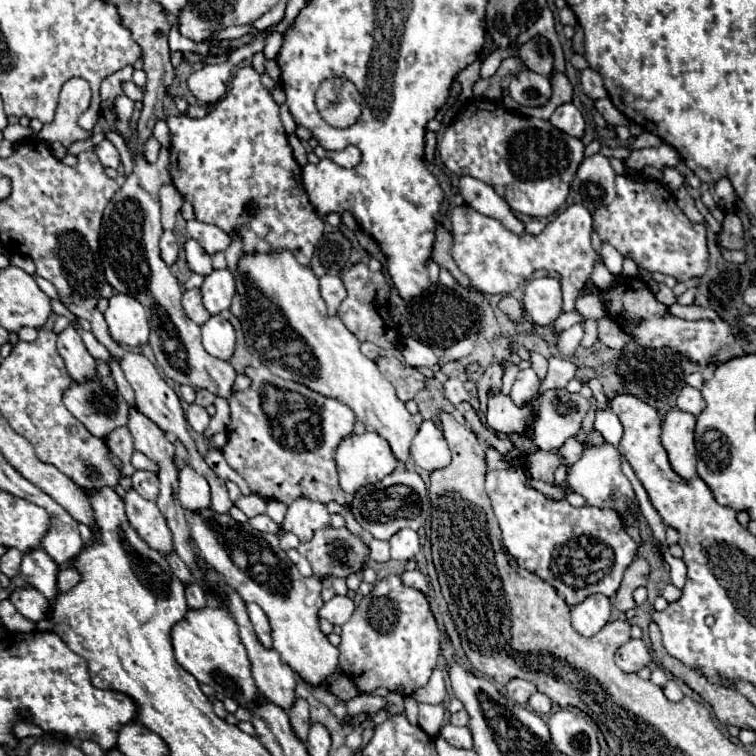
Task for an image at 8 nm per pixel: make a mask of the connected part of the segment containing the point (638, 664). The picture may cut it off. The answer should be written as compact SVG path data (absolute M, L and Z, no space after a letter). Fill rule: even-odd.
M629 639L625 645L619 647L615 661L623 671L637 673L651 661L651 655L649 655L649 649L643 643L643 639Z

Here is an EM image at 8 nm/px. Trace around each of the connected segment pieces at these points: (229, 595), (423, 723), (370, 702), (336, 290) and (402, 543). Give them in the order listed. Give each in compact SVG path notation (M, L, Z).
M199 557L199 565L203 565L203 569L207 569L207 581L215 581L215 585L219 585L219 593L223 593L223 607L231 613L231 617L235 619L237 627L239 627L239 637L241 637L241 643L243 647L247 649L247 655L249 655L249 661L253 665L253 679L255 679L255 685L259 687L259 691L263 693L265 699L269 699L271 703L283 707L285 711L293 705L295 701L295 673L281 663L281 657L279 653L275 653L275 649L267 649L263 645L259 645L259 639L255 637L255 631L253 631L253 625L247 617L247 609L245 609L245 603L243 599L239 597L239 593L235 593L235 589L231 589L231 585L227 585L227 581L223 581L223 577L219 577L219 573L215 573L215 569L211 569L201 557Z
M419 705L419 727L427 733L433 735L437 733L445 723L445 705Z
M363 695L357 699L347 701L347 709L351 715L359 715L359 713L377 713L385 707L385 697L371 697L371 695Z
M323 275L319 281L321 281L321 297L325 299L325 303L329 307L329 315L335 315L337 307L347 297L345 285L339 275Z
M401 529L391 537L391 559L409 561L419 553L419 535L413 529Z

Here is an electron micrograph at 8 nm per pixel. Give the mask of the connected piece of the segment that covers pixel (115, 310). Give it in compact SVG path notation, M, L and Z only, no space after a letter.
M115 293L109 299L109 309L105 311L105 321L109 325L111 337L129 347L141 347L149 341L149 321L143 305L123 293Z

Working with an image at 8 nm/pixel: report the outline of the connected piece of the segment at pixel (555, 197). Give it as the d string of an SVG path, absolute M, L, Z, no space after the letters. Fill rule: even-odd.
M475 99L445 129L439 155L455 175L469 175L491 185L513 211L549 217L565 205L569 185L585 157L585 145L555 129L551 121L515 115L493 101Z

